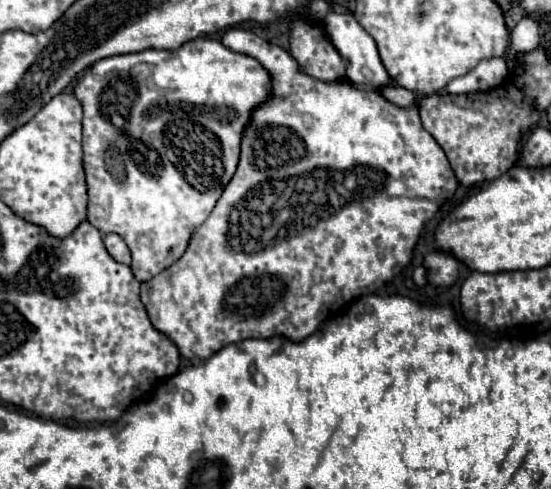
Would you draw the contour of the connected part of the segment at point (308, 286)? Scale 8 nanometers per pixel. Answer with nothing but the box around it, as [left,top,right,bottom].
[140,28,458,360]

